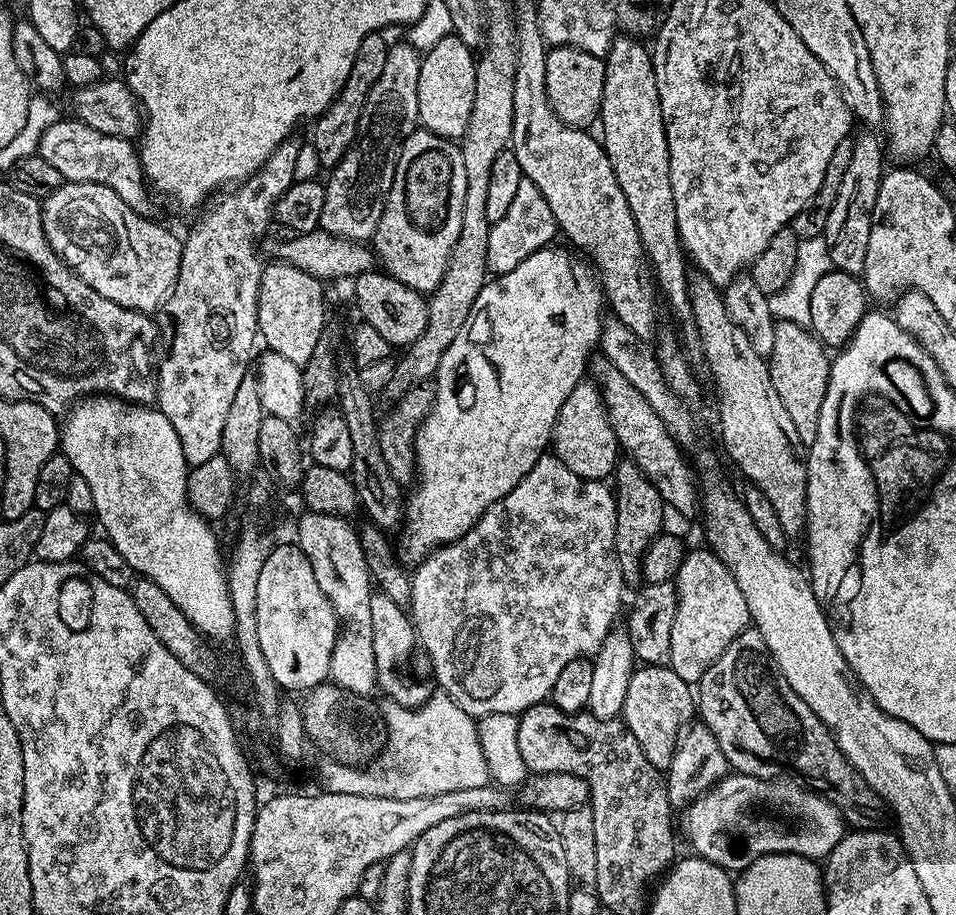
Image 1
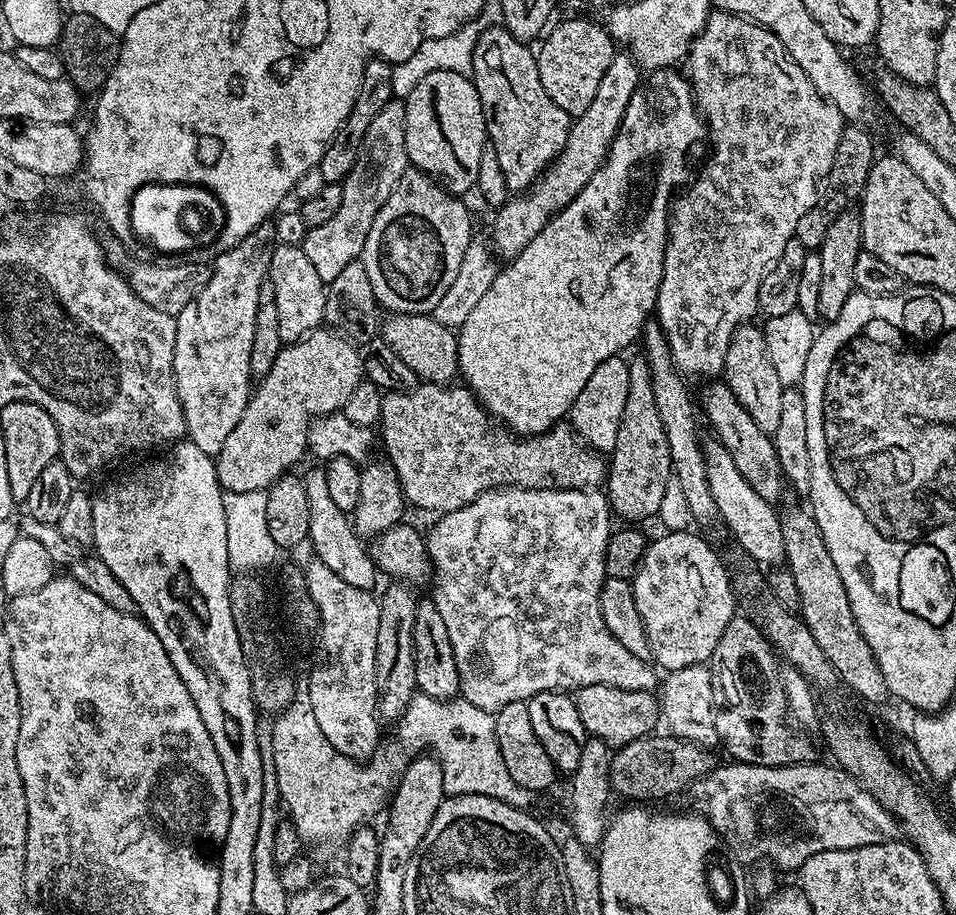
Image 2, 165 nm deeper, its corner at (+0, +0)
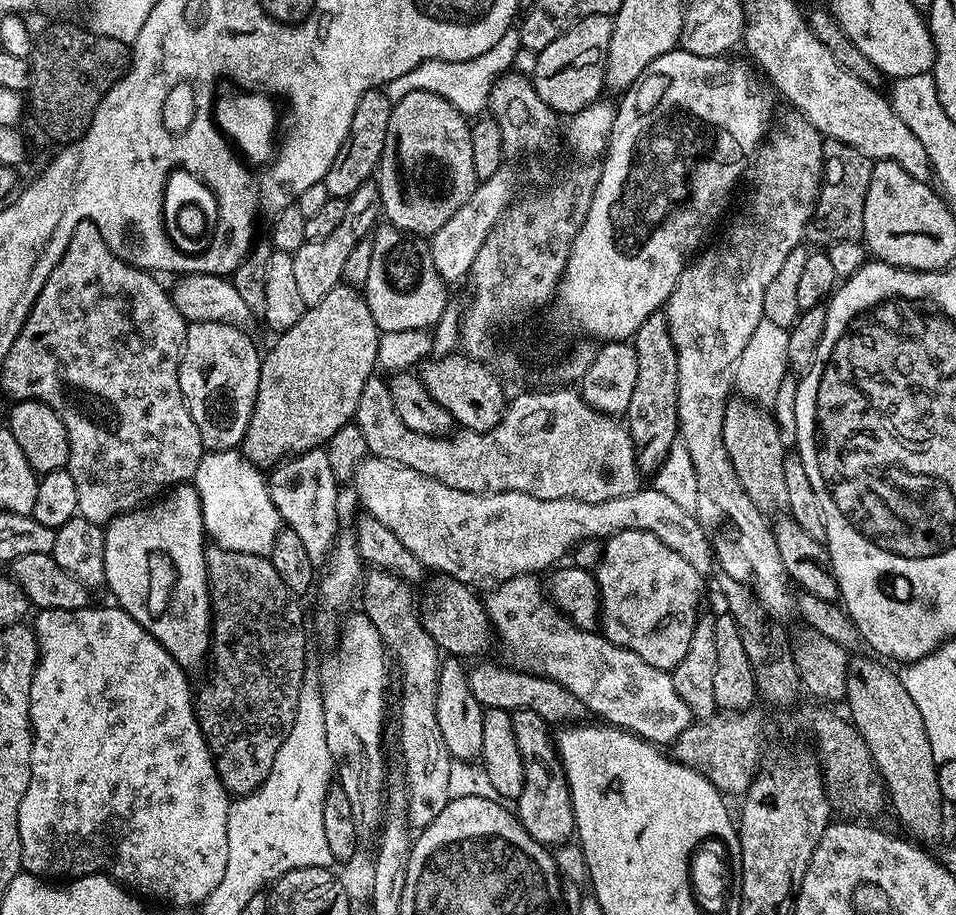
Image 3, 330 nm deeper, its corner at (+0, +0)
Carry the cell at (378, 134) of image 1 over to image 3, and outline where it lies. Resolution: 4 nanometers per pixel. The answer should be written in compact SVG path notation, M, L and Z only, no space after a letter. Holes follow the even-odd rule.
M369 182L358 186L358 190L354 190L354 194L347 197L347 202L346 218L342 218L342 223L330 234L330 238L322 238L322 242L305 242L297 252L292 253L294 278L305 305L311 306L322 302L322 298L343 281L345 263L349 260L350 253L354 251L354 246L369 239L370 233L381 219L380 190L375 183Z

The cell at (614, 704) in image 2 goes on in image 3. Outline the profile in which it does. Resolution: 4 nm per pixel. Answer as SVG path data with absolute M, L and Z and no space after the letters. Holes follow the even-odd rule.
M484 662L473 663L476 665L470 668L468 681L470 682L470 690L474 690L474 696L478 698L478 702L486 710L490 708L504 708L510 713L518 710L534 710L534 714L542 714L542 718L549 722L555 722L555 720L564 720L560 722L580 722L585 719L586 709L584 703L574 694L570 694L570 690L566 690L558 682L554 682L545 676L536 676L532 672L522 672L518 668L505 666L503 663L500 663L501 665L480 663Z

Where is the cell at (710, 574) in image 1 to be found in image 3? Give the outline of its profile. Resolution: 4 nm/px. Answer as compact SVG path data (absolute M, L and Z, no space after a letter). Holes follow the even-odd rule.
M622 530L603 541L604 553L594 575L600 587L599 627L610 642L646 658L650 666L671 670L686 658L686 649L694 634L698 619L700 595L704 592L705 577L682 554L670 550L657 536L646 530Z

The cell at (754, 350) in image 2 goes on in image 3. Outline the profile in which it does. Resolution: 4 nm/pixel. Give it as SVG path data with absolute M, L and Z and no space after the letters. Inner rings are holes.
M732 398L724 405L724 421L722 422L722 442L726 446L726 454L734 466L734 474L738 474L738 482L742 482L744 492L755 502L756 507L768 510L768 507L784 494L784 450L779 437L778 426L771 411L747 399Z

